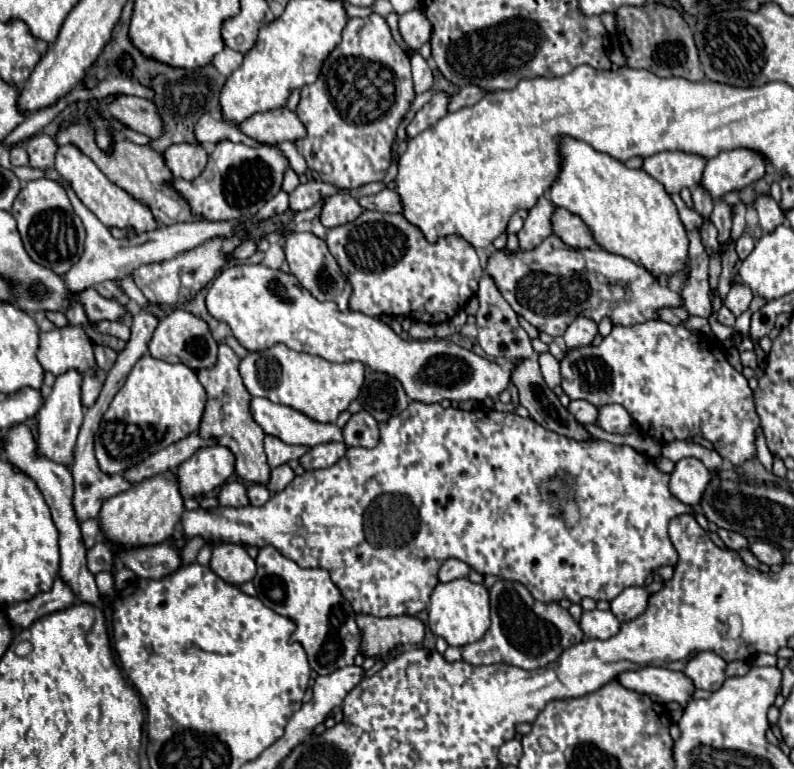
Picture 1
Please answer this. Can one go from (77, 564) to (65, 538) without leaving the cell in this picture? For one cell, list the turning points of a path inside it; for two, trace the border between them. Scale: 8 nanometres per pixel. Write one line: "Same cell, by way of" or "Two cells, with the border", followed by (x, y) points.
Same cell, by way of (72, 565)

